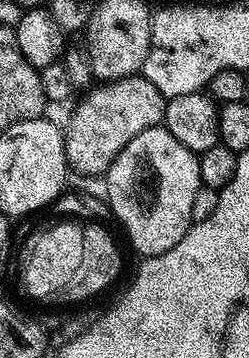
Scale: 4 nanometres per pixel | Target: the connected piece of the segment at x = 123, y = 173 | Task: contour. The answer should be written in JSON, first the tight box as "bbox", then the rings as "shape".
{"bbox":[103,125,203,257],"shape":[[[164,125],[143,129],[139,137],[131,137],[105,172],[103,182],[103,195],[112,218],[125,226],[130,245],[141,257],[167,253],[171,245],[183,241],[194,224],[191,209],[195,205],[195,193],[203,185],[199,158],[187,145],[179,145]]]}

